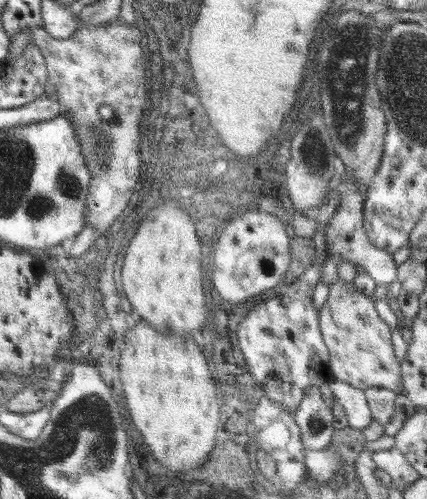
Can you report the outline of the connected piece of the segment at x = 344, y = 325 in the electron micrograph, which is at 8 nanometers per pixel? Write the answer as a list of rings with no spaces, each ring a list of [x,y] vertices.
[[[339,279],[328,285],[328,298],[318,311],[318,324],[334,379],[362,390],[384,387],[399,394],[404,391],[400,361],[391,344],[392,328],[381,319],[371,297],[357,291],[353,282]]]

